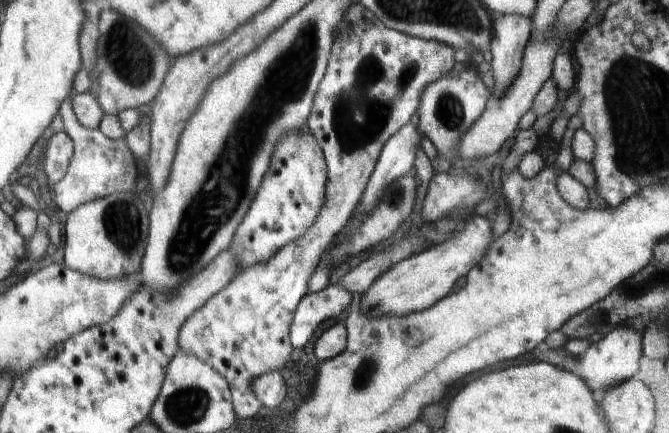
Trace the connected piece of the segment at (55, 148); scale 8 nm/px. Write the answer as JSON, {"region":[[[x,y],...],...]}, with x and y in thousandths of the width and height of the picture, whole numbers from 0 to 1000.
{"region":[[[100,303],[81,309],[72,326],[61,386],[66,388],[72,418],[82,423],[81,434],[102,404],[109,367],[112,367],[112,326]]]}

